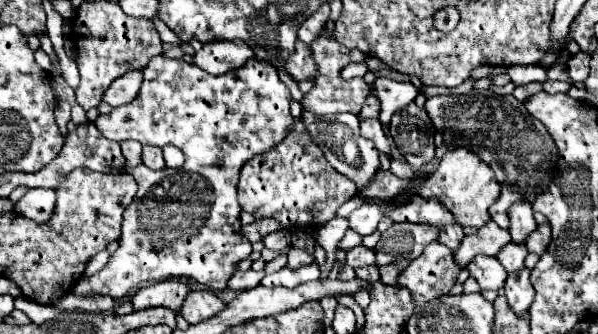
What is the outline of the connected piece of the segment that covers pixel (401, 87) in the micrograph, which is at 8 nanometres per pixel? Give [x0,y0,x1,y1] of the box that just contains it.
[374,78,418,124]

